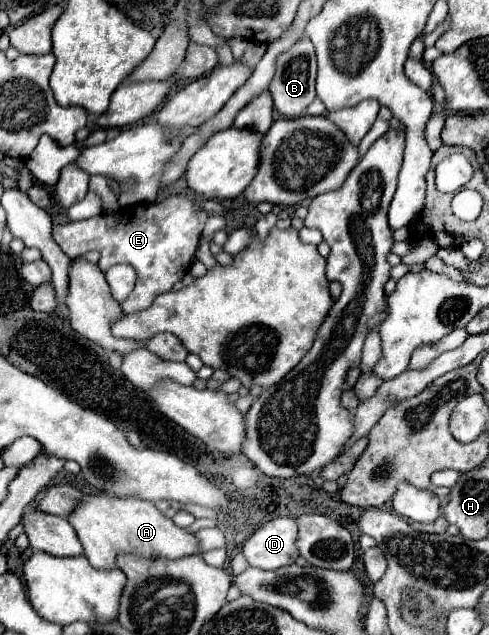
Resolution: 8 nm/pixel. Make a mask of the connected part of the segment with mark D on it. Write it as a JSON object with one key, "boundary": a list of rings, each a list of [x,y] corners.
{"boundary":[[[277,516],[263,524],[243,546],[249,566],[261,570],[277,570],[295,564],[299,550],[295,546],[297,522],[291,516]]]}

